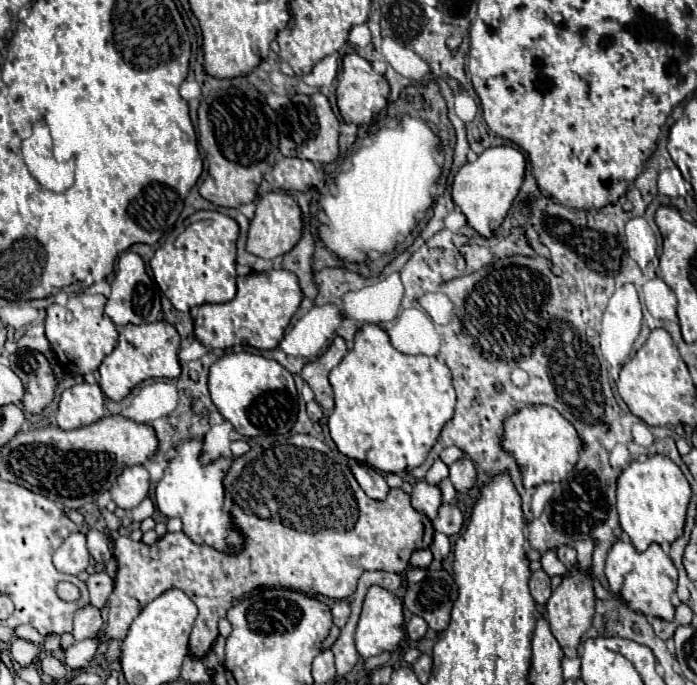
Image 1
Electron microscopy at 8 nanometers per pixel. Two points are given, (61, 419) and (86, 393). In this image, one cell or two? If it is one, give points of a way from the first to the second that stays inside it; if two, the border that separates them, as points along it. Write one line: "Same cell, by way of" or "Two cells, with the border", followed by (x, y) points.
Same cell, by way of (75, 404)

